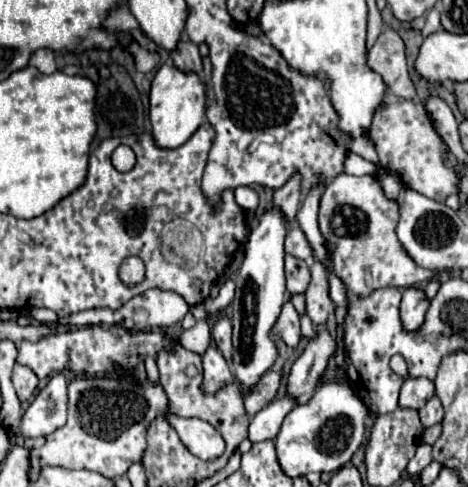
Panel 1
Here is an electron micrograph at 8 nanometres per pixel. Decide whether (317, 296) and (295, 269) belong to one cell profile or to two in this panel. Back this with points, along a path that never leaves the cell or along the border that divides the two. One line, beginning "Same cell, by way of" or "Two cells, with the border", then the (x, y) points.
Two cells, with the border (305, 293), (311, 281), (311, 271), (309, 268), (310, 263)

